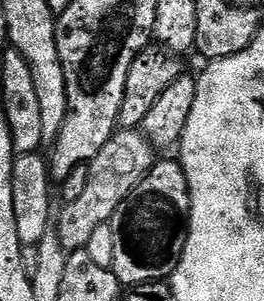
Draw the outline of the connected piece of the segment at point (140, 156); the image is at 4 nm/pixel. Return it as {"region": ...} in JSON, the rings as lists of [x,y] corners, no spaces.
{"region":[[[117,129],[116,135],[109,140],[106,148],[102,148],[102,152],[98,152],[98,156],[94,156],[92,161],[88,163],[86,189],[82,191],[82,196],[78,196],[78,200],[73,202],[64,202],[62,206],[64,211],[61,214],[59,211],[58,217],[55,219],[54,232],[58,236],[58,240],[65,252],[86,250],[87,245],[90,244],[90,236],[97,231],[98,226],[104,223],[111,223],[114,212],[118,212],[118,204],[122,204],[122,200],[126,200],[126,196],[130,196],[133,188],[150,172],[154,161],[152,153],[154,153],[152,143],[139,129]]]}

